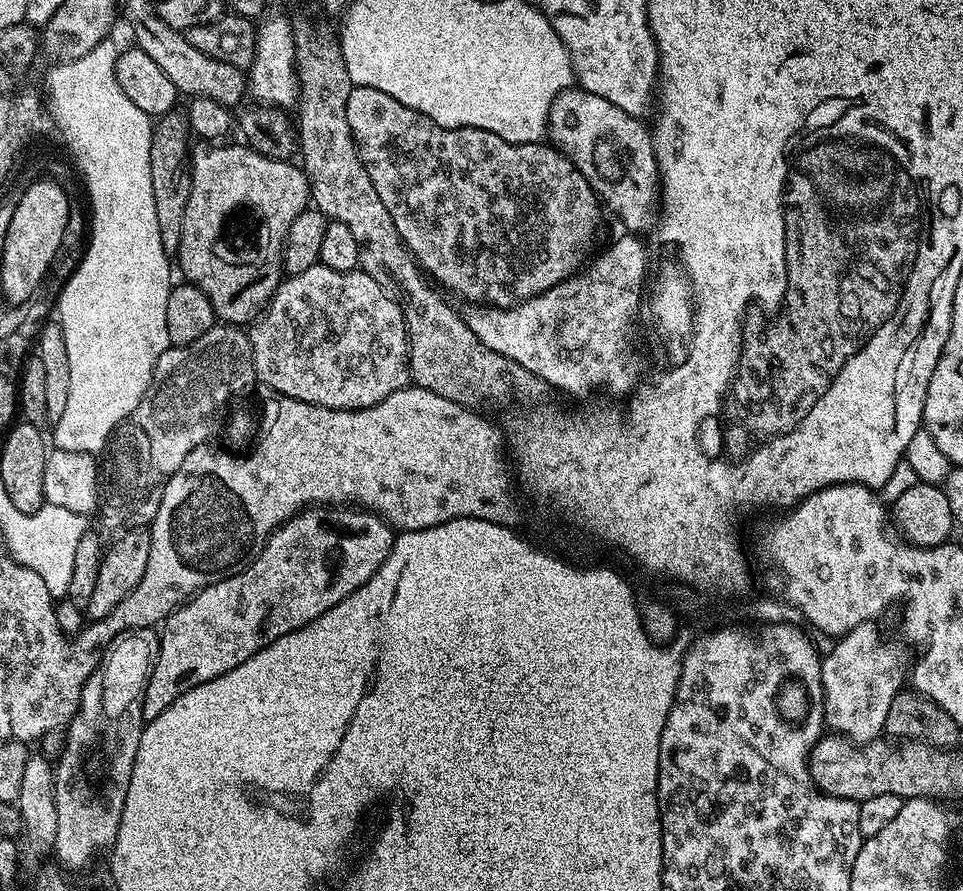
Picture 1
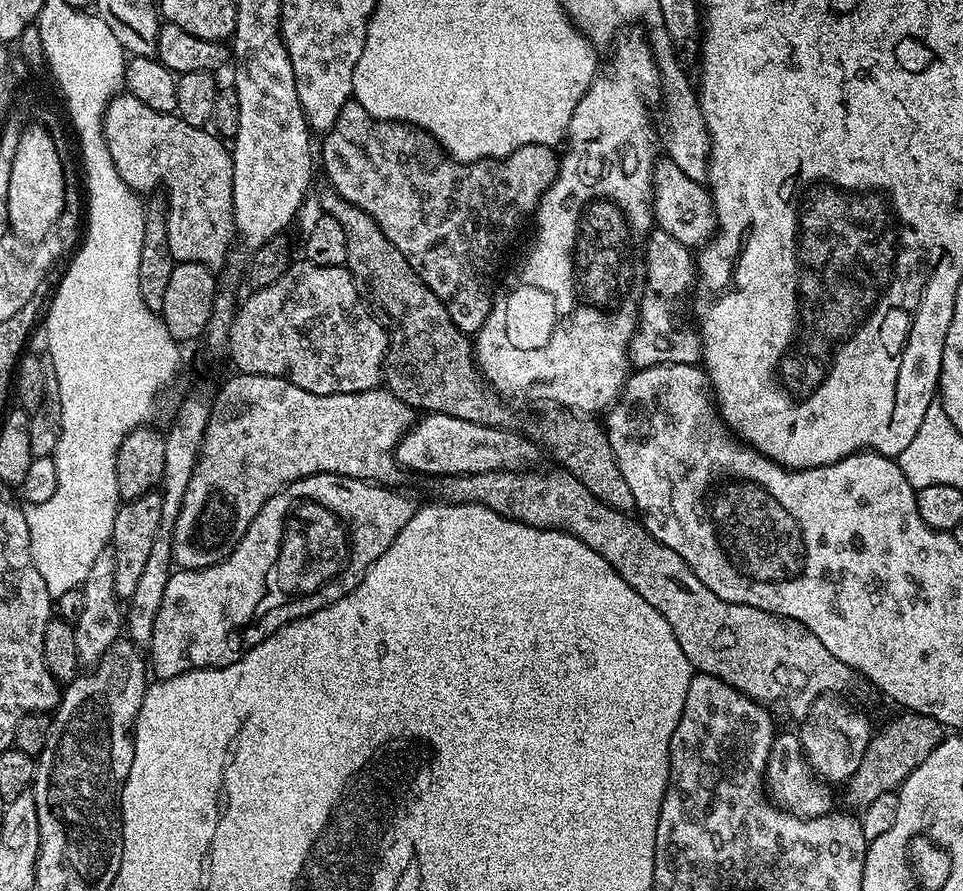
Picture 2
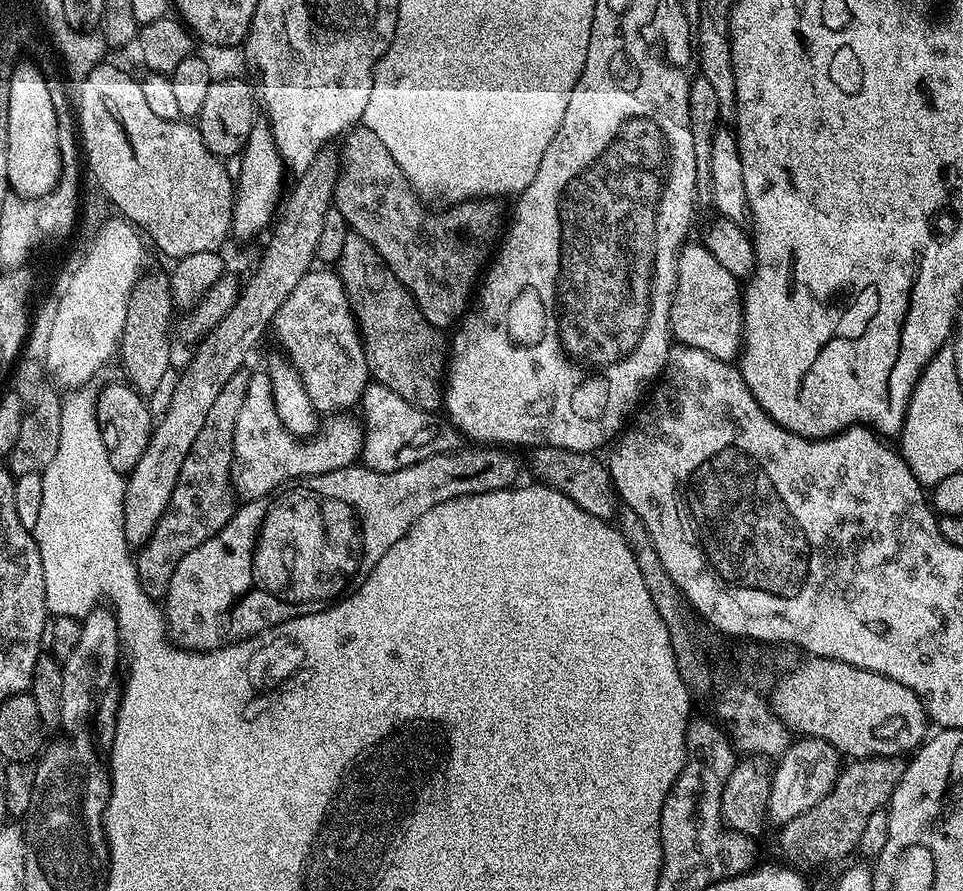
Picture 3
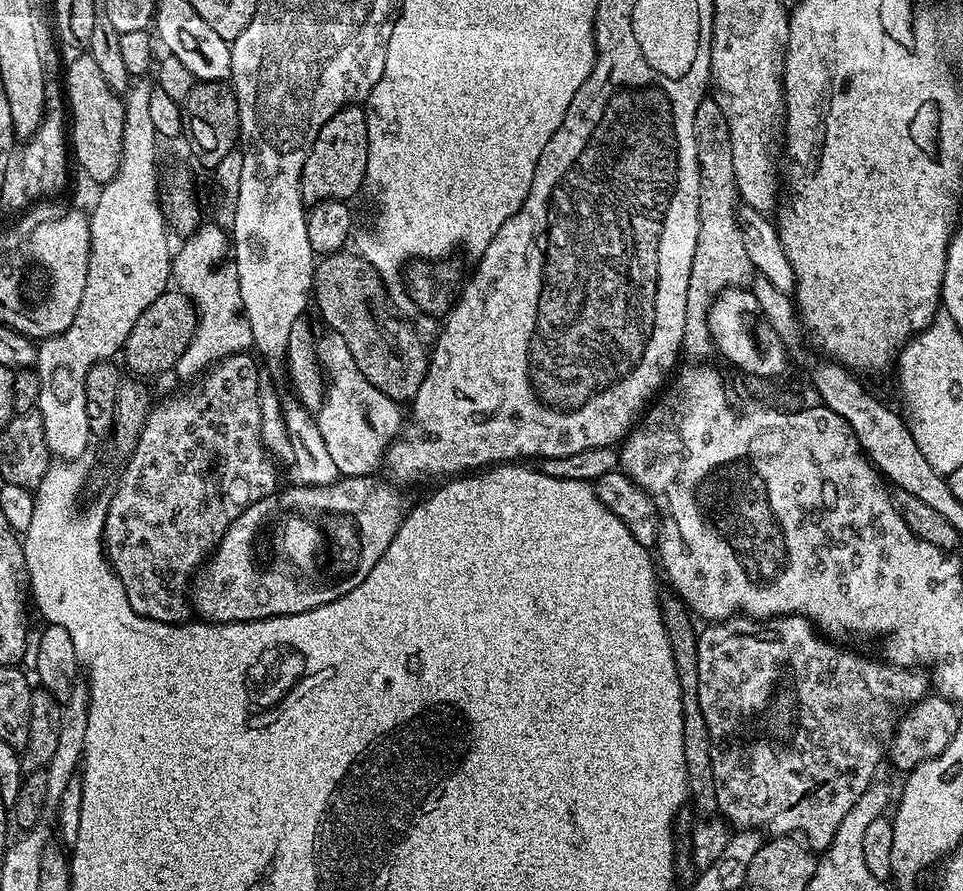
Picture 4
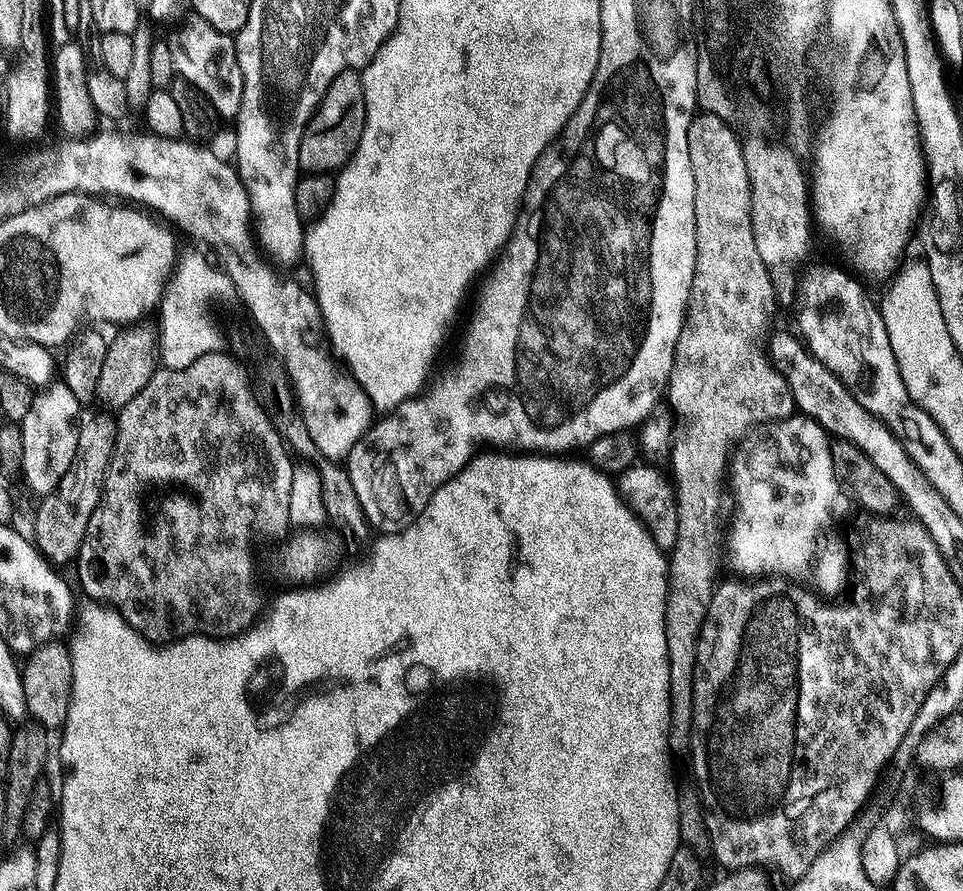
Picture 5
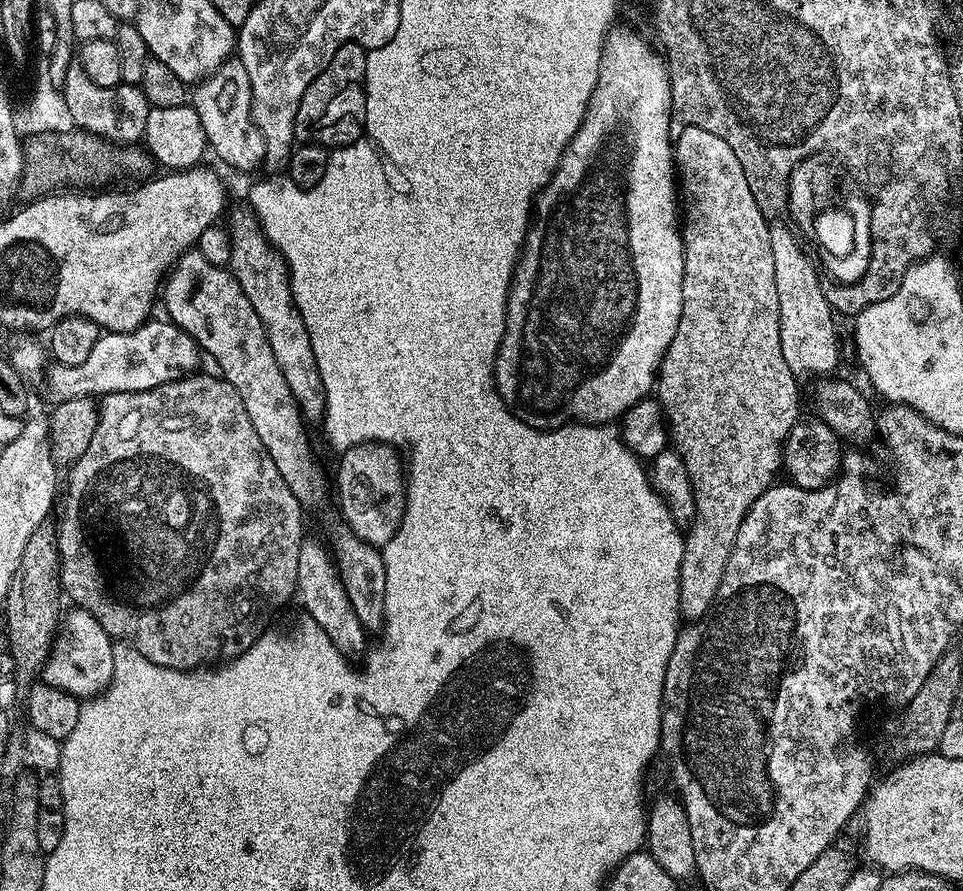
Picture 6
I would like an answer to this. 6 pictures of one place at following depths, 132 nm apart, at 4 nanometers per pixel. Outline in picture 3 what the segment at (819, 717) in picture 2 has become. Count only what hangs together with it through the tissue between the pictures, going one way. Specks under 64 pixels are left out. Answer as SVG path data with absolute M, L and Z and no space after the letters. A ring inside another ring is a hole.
M817 736L800 738L789 743L783 756L779 757L776 773L770 776L770 794L768 795L768 810L766 820L769 825L782 826L794 818L798 818L810 806L817 804L835 786L836 779L842 771L841 753L837 752L829 740L820 740Z

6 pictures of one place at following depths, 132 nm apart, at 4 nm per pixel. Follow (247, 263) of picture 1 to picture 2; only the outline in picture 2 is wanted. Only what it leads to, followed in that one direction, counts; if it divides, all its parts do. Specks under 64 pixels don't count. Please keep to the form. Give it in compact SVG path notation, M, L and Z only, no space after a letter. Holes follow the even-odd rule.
M127 94L113 96L104 112L106 146L118 174L128 183L129 188L144 194L147 188L164 184L168 191L166 234L169 256L176 262L198 262L216 270L224 264L230 251L228 239L232 240L236 231L232 213L232 154L229 145L219 135L208 131L207 127L190 126L177 114L150 110L150 106Z

